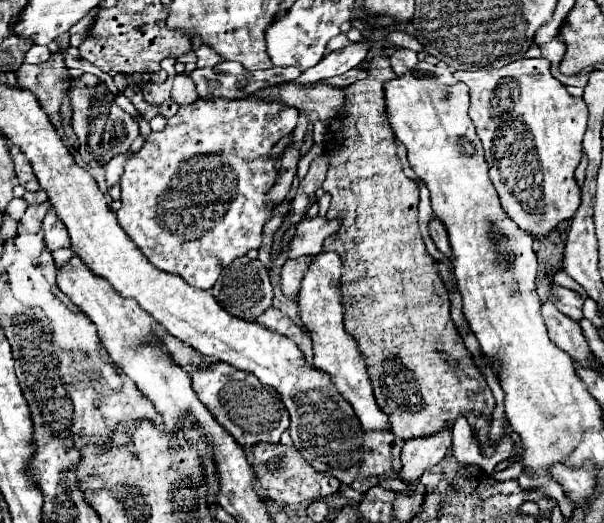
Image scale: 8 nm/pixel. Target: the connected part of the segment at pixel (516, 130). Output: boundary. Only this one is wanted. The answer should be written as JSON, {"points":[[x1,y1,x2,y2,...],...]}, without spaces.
{"points":[[542,57,520,59,500,69,458,71,456,77,470,87,470,119,484,145,490,179,500,197,502,211,518,223,522,231,542,241,550,231,558,229,562,221,570,221,580,207,580,187,574,171,582,159,582,135,588,121,586,103,572,97,566,87,552,77,550,61]]}

